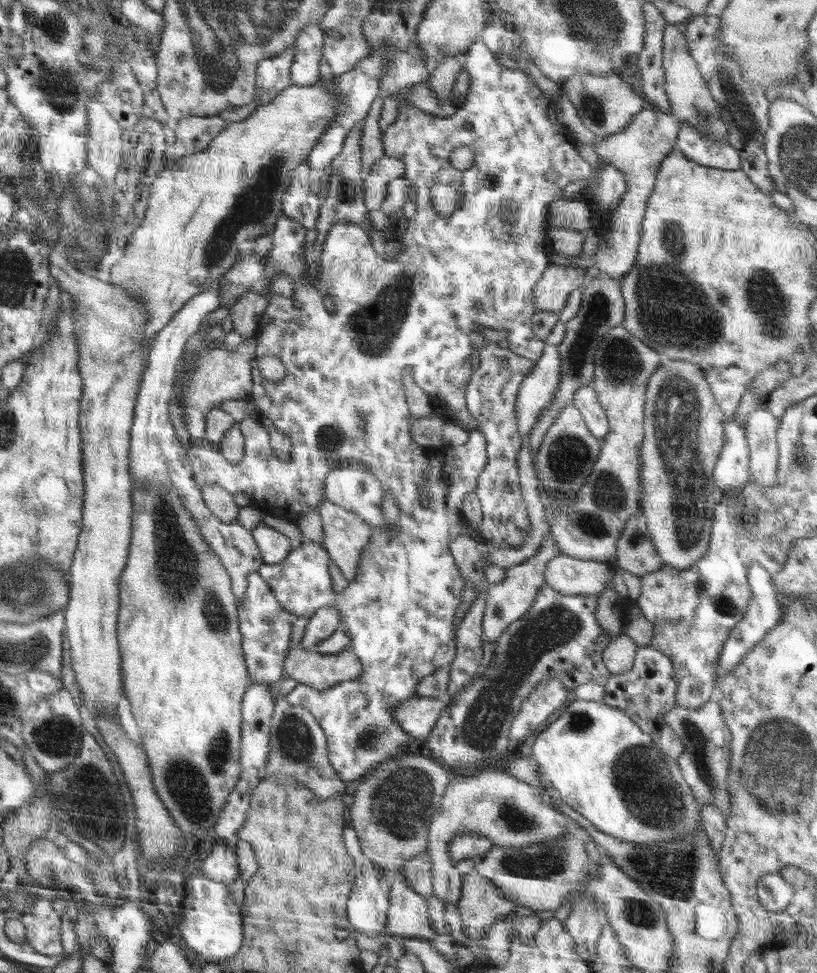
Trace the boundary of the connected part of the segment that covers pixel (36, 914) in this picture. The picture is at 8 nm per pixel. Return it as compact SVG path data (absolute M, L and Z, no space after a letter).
M38 897L30 908L24 909L21 922L26 926L26 941L36 951L48 956L63 954L61 943L62 918L55 912L50 900Z

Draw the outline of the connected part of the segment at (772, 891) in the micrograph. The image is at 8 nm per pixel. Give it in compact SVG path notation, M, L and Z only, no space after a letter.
M780 872L762 876L756 883L756 890L760 906L768 916L772 916L772 912L783 914L793 897L792 887L783 879Z

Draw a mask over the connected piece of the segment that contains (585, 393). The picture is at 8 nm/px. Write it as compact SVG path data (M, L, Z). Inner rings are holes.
M591 385L579 388L572 404L581 412L589 432L596 439L604 440L610 433L608 419L602 405L598 402L596 391Z

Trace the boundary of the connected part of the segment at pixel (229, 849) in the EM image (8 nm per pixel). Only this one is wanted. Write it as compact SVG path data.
M219 840L210 851L198 862L203 874L217 883L233 883L239 877L239 867L232 842Z

